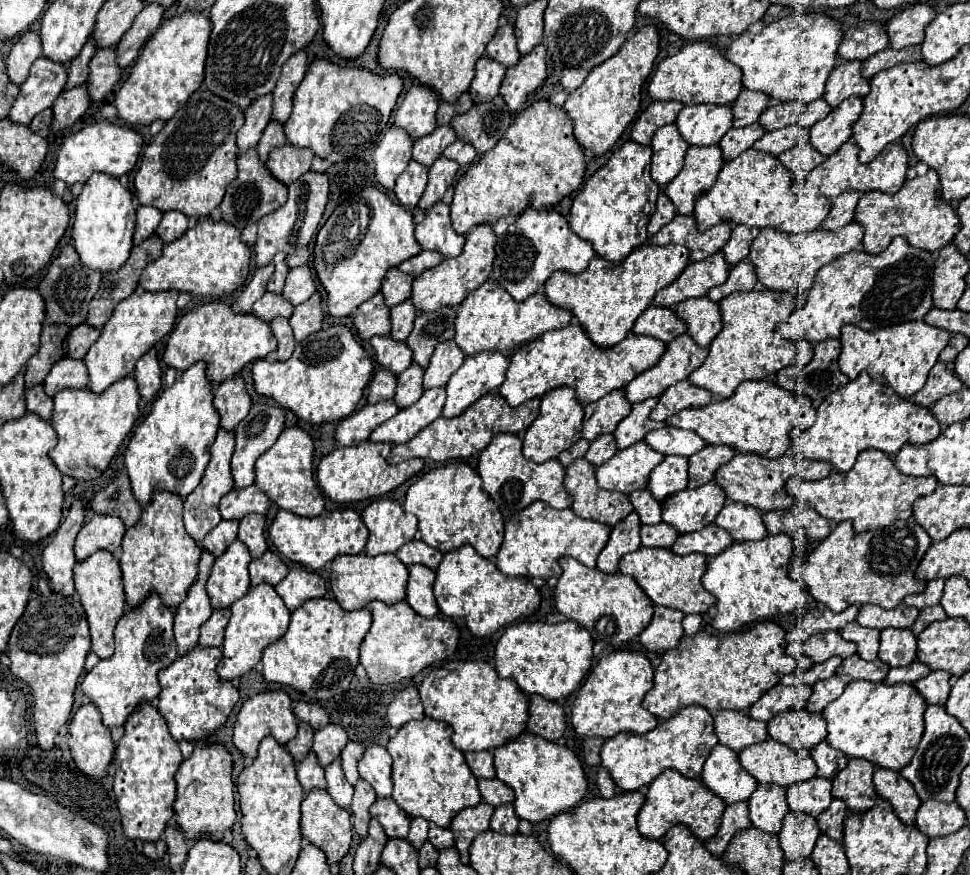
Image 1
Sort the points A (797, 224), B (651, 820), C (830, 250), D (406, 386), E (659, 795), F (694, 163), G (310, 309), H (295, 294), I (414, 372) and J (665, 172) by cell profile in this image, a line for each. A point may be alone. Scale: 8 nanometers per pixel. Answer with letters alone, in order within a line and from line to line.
A
B E
C
D I
F
G
H
J

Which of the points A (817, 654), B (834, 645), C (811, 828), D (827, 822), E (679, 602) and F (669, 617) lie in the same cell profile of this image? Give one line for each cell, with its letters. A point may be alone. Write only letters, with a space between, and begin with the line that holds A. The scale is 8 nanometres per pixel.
A B
C
D
E
F

